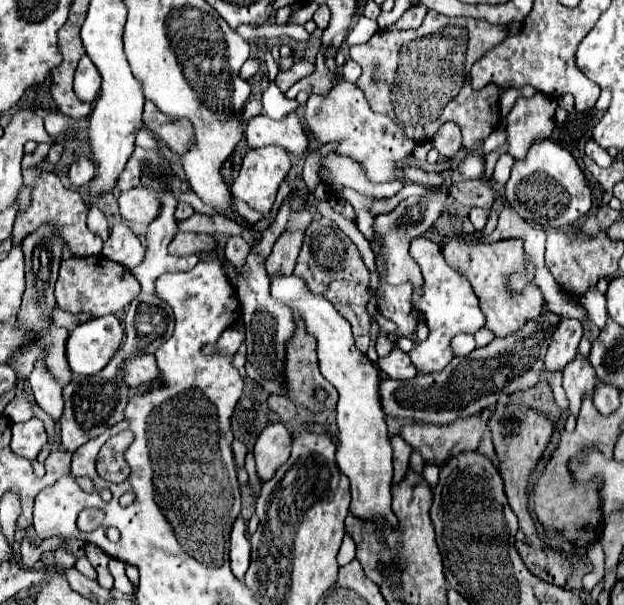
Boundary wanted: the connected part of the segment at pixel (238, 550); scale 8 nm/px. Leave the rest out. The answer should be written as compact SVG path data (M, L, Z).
M239 517L231 531L231 571L237 579L243 579L249 567L249 539L245 535L245 523Z

